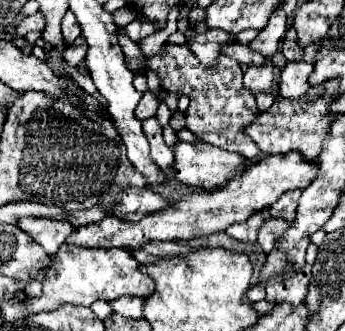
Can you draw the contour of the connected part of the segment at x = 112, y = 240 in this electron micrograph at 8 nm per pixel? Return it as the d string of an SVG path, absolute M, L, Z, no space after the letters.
M289 152L287 156L265 156L251 164L241 176L235 176L235 180L229 180L223 184L223 188L211 190L211 192L193 192L185 196L183 200L157 210L153 214L143 216L139 222L123 222L115 220L113 216L103 218L97 224L85 224L79 226L67 236L67 244L75 246L87 246L87 248L127 248L135 250L143 246L149 240L189 240L197 236L207 236L213 232L221 232L227 226L235 222L245 222L255 212L265 210L271 206L279 196L287 190L303 190L311 180L315 178L317 162L309 164L307 160L301 160L299 154Z

